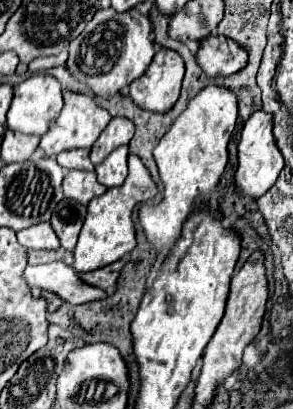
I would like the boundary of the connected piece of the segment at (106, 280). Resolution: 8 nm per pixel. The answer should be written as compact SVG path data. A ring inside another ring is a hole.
M117 260L105 268L99 268L99 270L91 270L91 272L85 272L85 274L79 274L79 278L91 286L97 286L101 290L105 290L109 296L115 292L115 284L117 284L117 278L119 278L119 270L123 268L125 260Z

